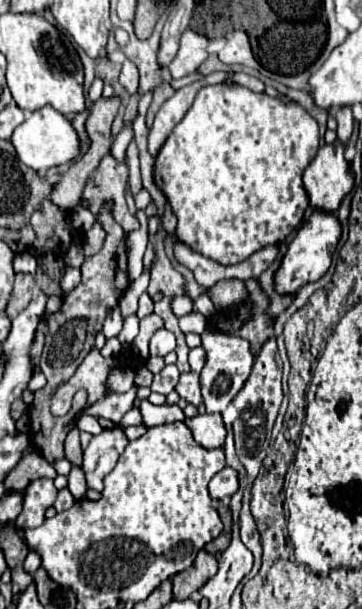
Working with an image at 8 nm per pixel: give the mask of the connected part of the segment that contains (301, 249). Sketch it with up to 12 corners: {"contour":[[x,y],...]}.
{"contour":[[314,210],[276,272],[276,290],[298,292],[332,264],[342,224]]}

